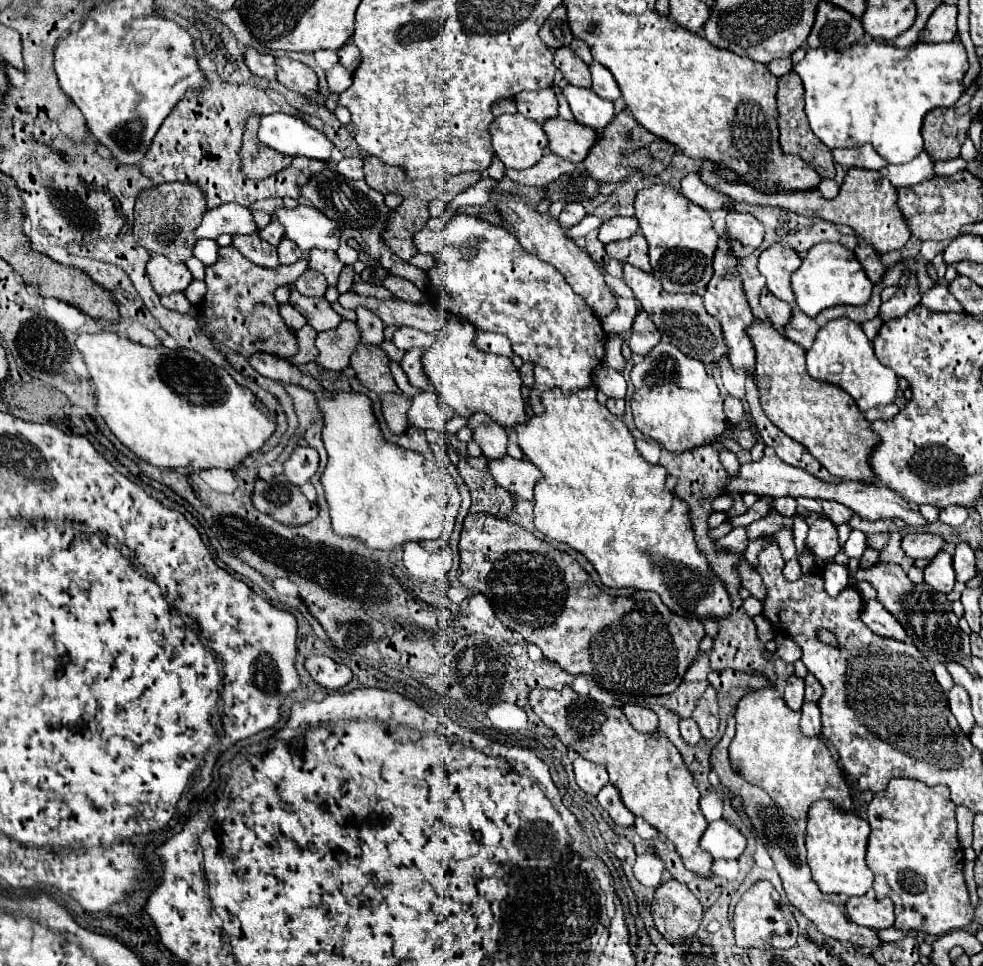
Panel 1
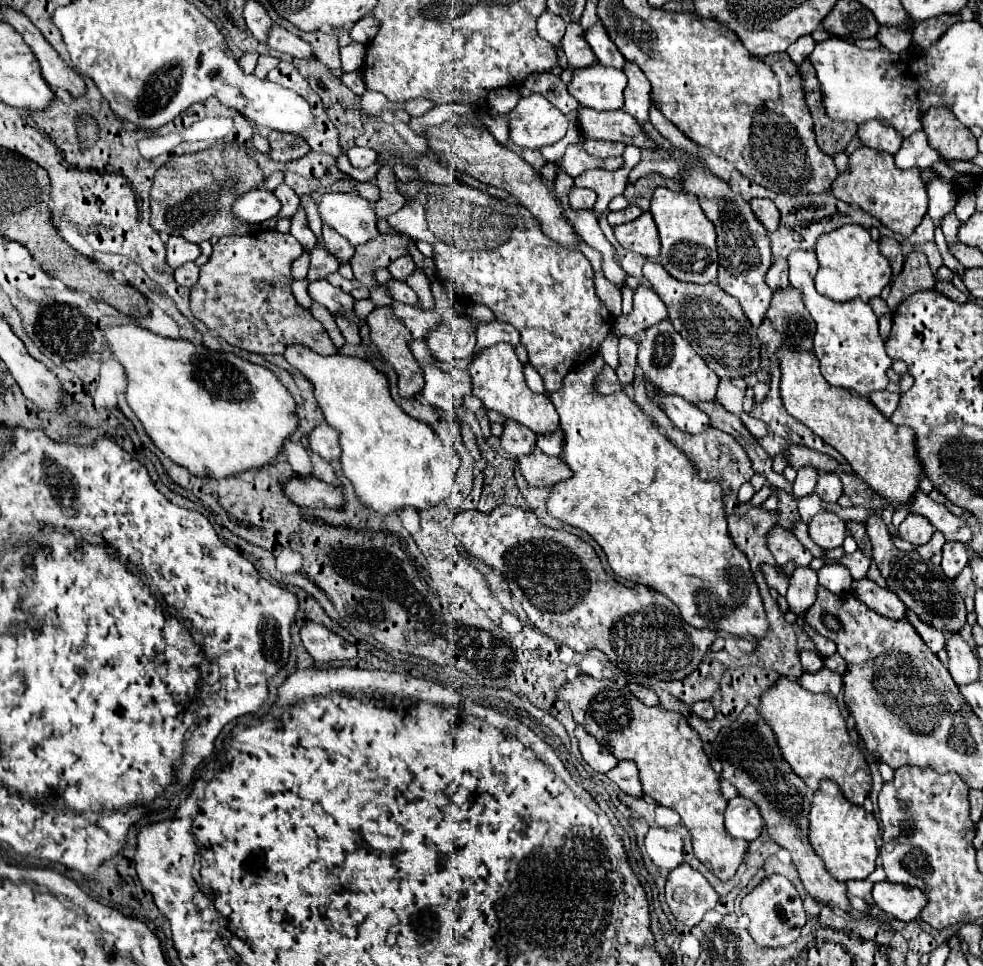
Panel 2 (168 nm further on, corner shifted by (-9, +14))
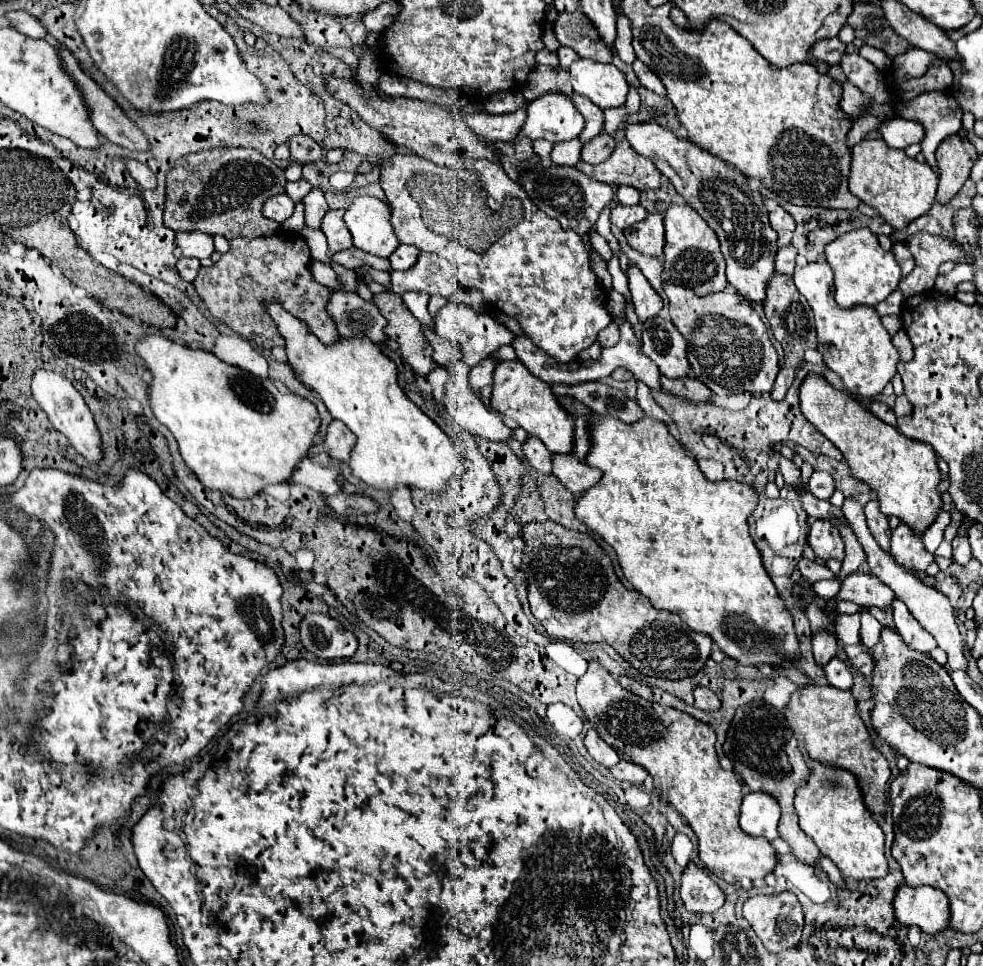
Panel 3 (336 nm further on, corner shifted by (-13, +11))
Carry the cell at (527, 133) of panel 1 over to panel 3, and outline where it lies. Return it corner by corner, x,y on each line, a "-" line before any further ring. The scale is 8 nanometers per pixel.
549,93
527,105
527,119
521,127
521,135
531,141
547,139
551,143
561,143
577,137
583,125
583,117
571,99

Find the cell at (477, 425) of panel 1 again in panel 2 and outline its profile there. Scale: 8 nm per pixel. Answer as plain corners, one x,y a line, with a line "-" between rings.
507,420
503,428
505,428
505,432
501,436
501,446
509,454
519,458
519,456
525,456
525,454
533,452
537,434
533,434
529,428
525,428
523,424
519,424
515,420

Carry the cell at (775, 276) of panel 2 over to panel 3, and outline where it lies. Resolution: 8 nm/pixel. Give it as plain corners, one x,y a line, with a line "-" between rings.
793,247
779,249
777,251
777,257
775,257
775,271
779,275
793,275
795,257
797,257
797,251
793,251

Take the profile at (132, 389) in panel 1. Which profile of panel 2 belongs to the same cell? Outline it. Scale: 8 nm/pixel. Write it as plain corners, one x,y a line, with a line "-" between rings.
137,324
109,326
105,338
111,344
115,358
127,370
127,402
143,428
165,456
179,466
185,466
193,476
231,478
247,470
263,468
279,456
283,442
299,426
293,396
279,378
263,366
251,364
235,354
193,346
189,340
157,336

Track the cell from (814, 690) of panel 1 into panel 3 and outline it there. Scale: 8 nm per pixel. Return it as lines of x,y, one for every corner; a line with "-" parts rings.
851,645
851,647
845,647
845,653
847,653
847,661
851,663
851,667
855,671
859,671
861,675
869,677
871,671
873,671
873,661
869,659
869,653
857,645

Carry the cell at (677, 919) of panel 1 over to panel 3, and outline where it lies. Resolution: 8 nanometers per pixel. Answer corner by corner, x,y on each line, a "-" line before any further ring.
689,863
681,877
681,899
687,911
691,913
713,913
723,907
725,895
719,889
719,885
711,879
711,875
697,867
695,863

